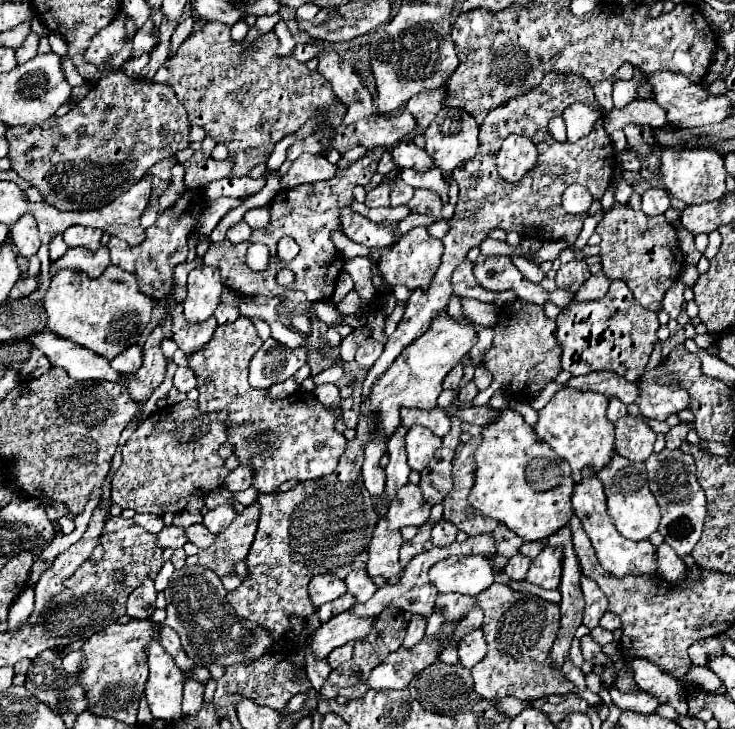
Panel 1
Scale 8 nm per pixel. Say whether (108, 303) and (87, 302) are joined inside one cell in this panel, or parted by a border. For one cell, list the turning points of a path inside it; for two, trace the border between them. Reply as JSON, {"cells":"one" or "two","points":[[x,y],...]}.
{"cells":"one","points":[[103,311]]}

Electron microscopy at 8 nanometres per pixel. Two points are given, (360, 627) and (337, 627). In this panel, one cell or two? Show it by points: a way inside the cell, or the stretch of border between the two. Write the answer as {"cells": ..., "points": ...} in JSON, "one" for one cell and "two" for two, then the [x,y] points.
{"cells":"one","points":[[349,625]]}

